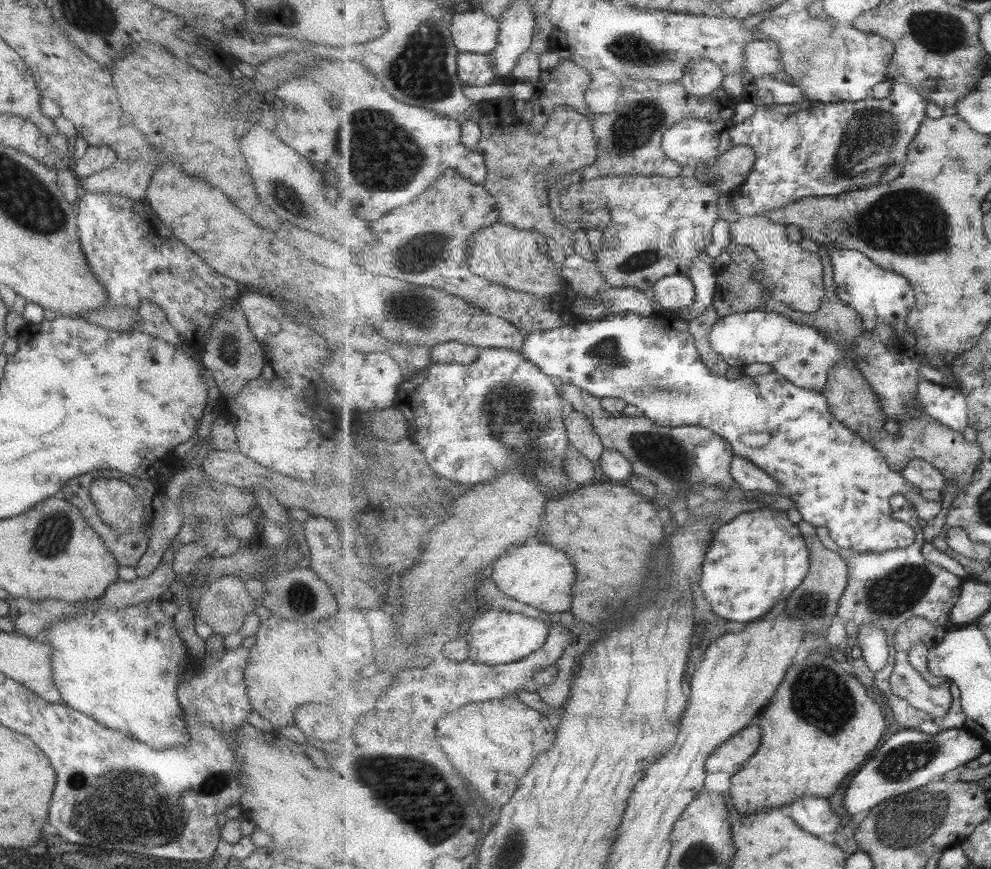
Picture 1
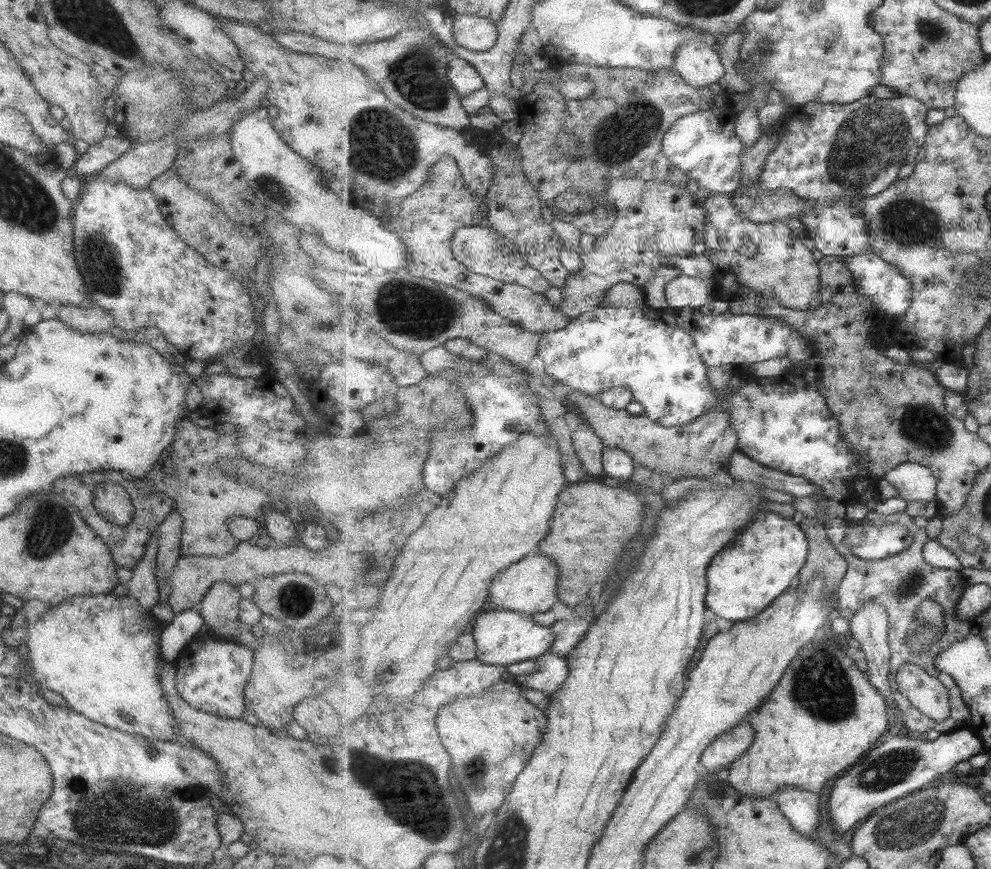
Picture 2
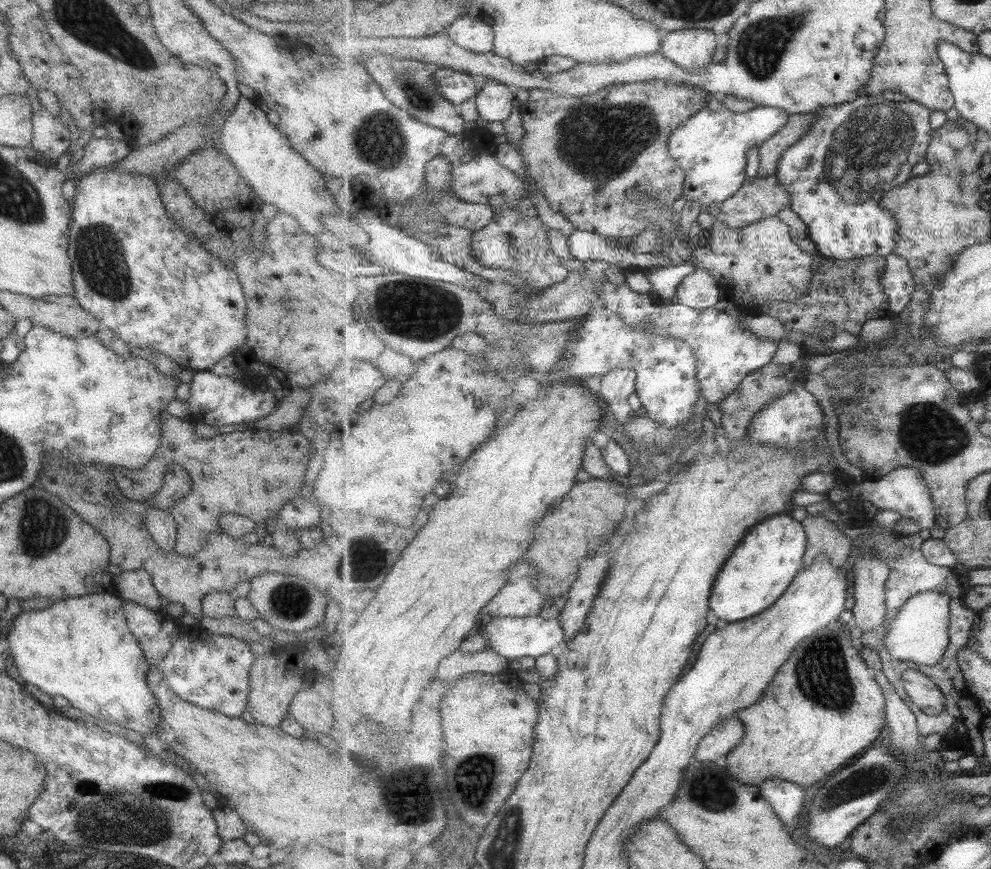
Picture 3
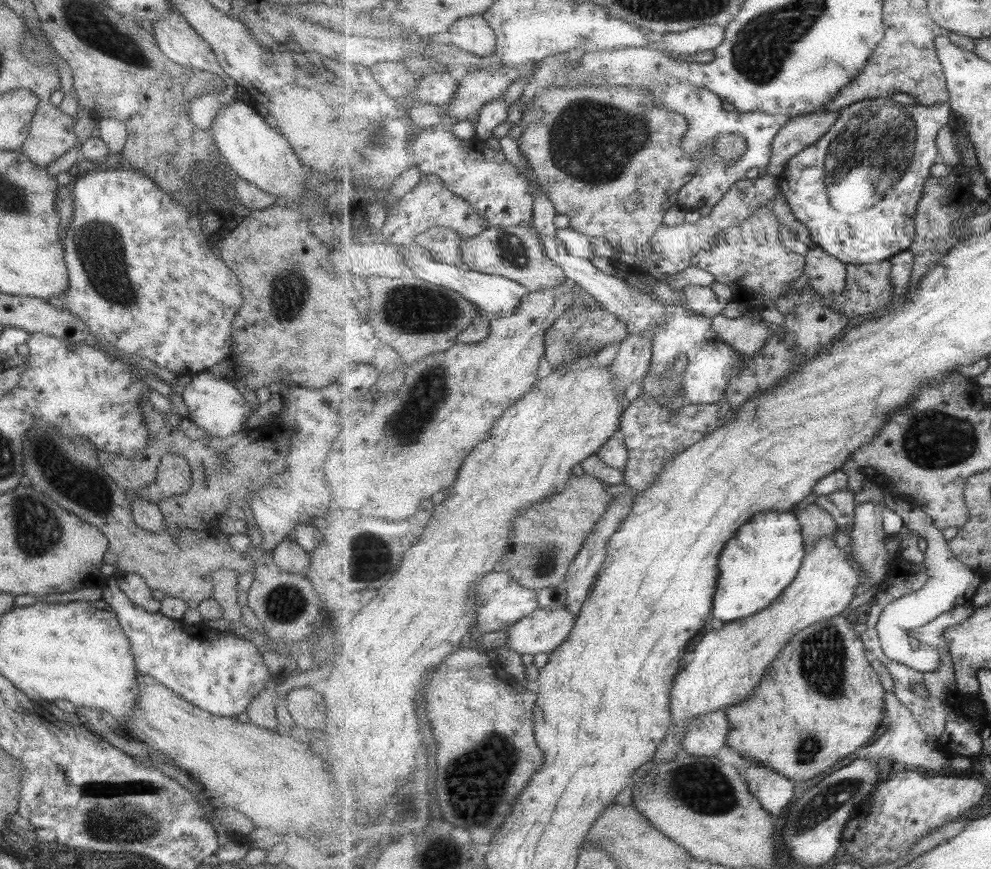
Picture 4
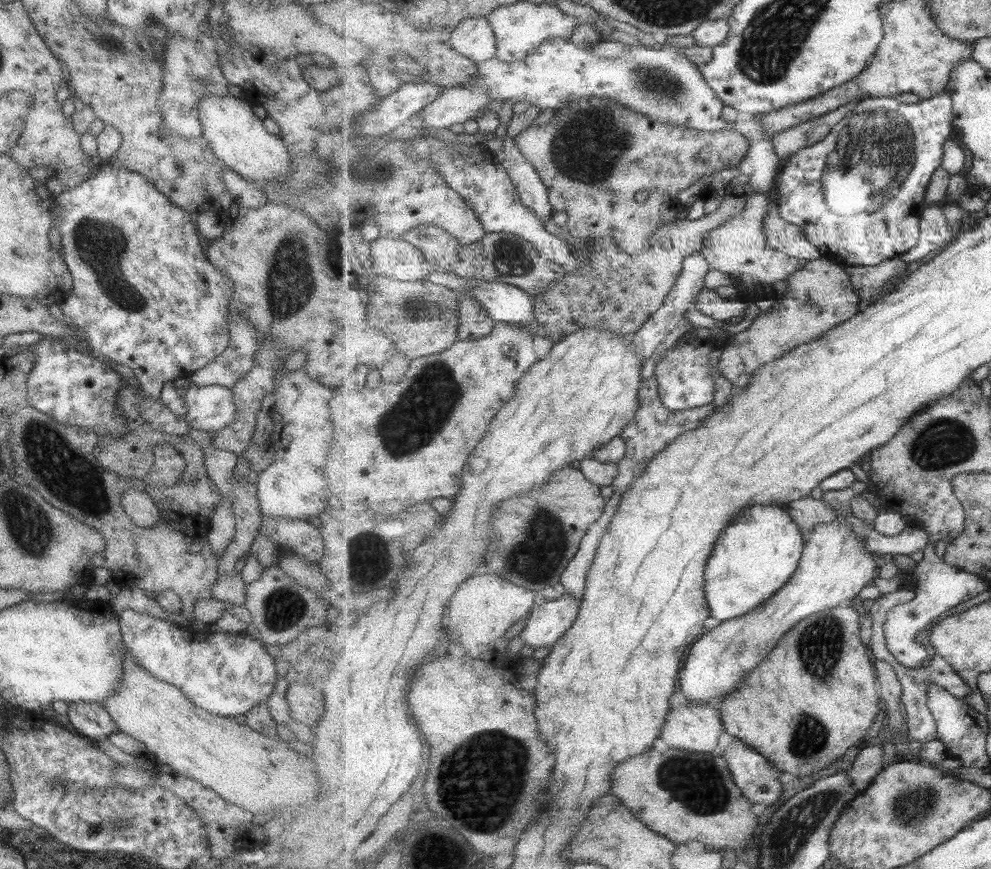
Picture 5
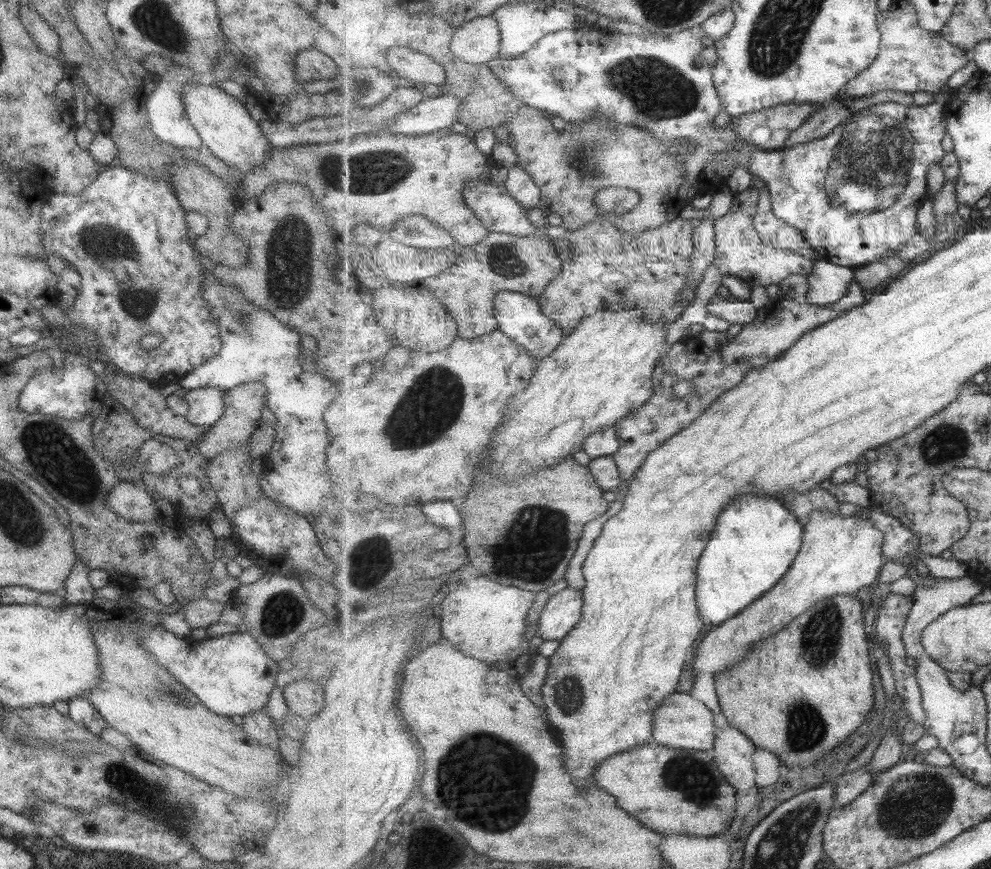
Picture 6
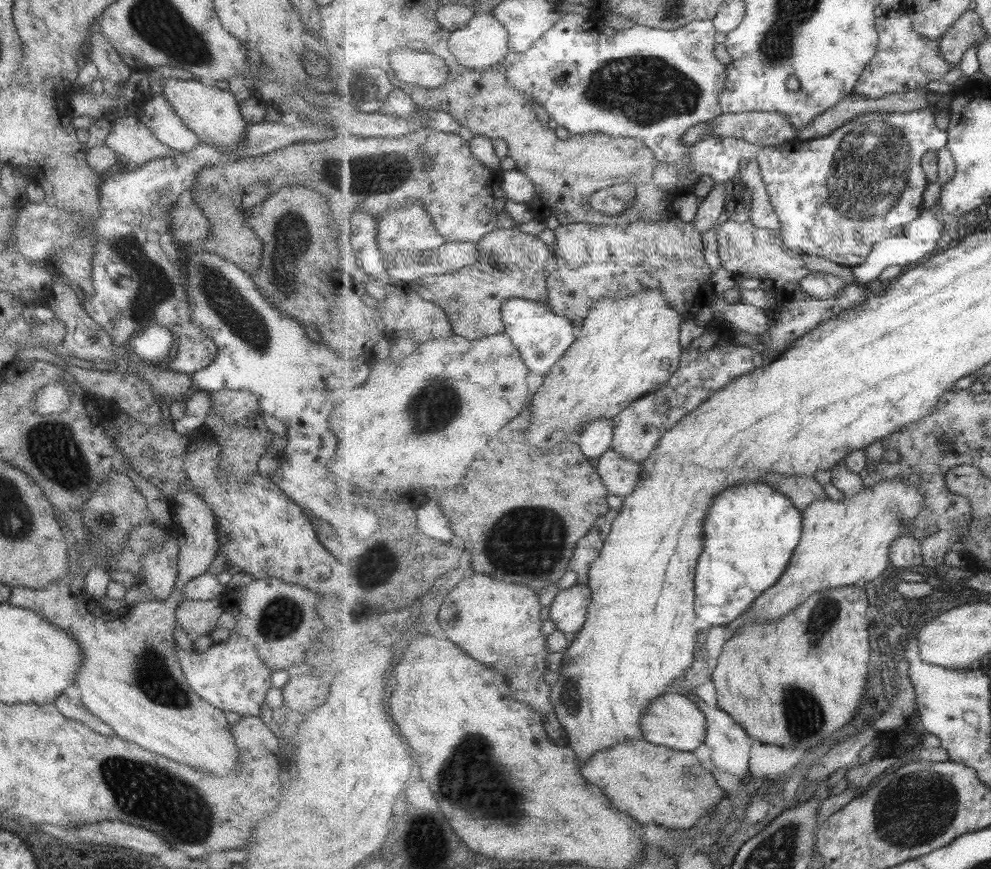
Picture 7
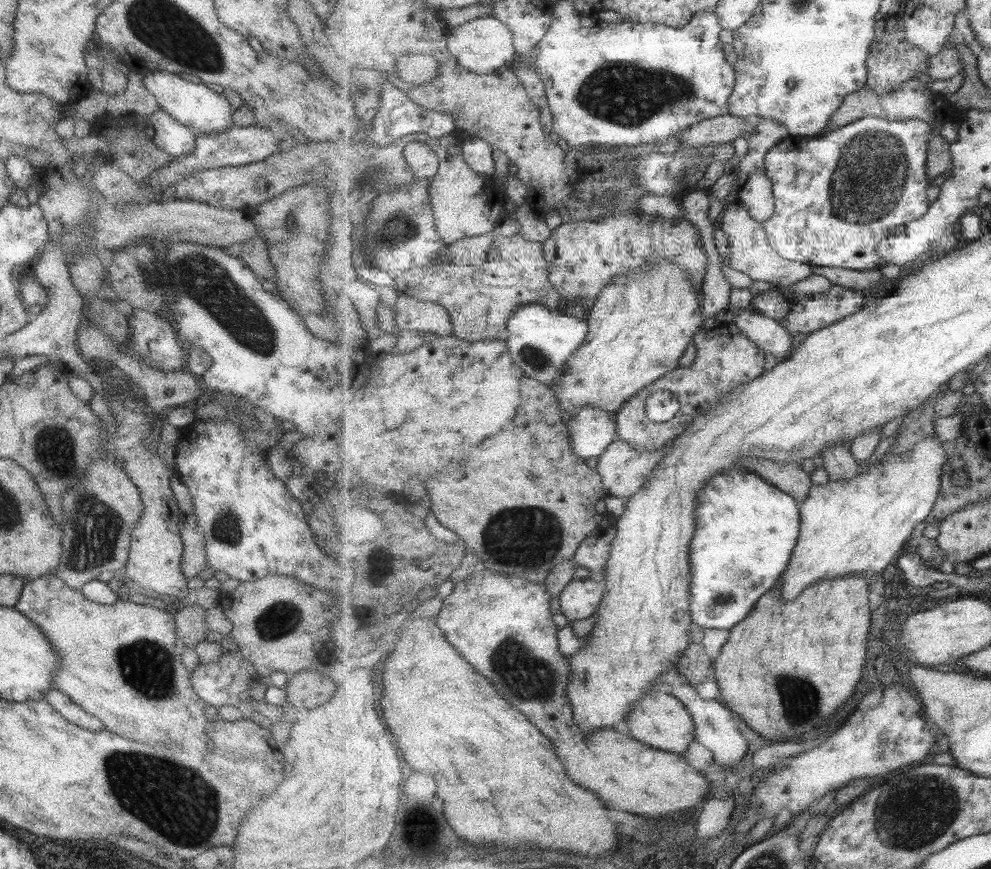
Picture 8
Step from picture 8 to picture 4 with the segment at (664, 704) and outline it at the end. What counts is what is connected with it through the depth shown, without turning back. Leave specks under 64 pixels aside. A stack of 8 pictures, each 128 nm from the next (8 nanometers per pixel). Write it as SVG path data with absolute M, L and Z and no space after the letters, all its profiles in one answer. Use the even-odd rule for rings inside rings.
M724 710L696 716L686 732L683 751L697 756L717 756L728 746L730 732L732 724Z

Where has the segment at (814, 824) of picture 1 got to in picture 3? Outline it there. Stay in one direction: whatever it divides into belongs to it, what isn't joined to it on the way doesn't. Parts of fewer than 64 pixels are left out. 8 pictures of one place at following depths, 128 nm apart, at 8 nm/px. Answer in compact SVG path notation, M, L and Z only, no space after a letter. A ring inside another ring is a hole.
M773 779L763 782L760 787L765 798L773 805L777 816L789 826L799 826L805 812L807 792L797 783Z

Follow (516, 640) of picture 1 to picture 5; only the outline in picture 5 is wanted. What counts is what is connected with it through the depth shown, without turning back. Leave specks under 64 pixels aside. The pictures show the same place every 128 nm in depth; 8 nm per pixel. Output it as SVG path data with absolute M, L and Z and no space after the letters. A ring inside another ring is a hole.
M566 592L557 600L536 606L520 638L535 651L554 647L576 623L581 603L582 599Z

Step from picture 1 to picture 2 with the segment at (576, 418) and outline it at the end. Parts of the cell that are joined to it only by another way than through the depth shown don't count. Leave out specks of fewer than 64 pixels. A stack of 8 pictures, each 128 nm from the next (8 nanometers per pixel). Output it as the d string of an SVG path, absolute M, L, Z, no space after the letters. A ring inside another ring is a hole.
M582 422L573 431L572 437L579 458L583 461L589 477L605 479L604 473L604 442L600 435L587 422Z

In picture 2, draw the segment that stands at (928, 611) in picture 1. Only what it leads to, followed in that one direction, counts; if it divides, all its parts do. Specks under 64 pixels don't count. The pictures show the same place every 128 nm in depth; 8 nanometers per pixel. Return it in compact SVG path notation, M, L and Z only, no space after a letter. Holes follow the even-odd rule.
M900 512L894 515L886 515L884 517L875 518L881 525L900 524L906 526L913 534L914 541L911 547L903 553L891 555L882 561L866 561L863 558L855 556L849 547L845 545L846 525L843 518L827 519L823 521L825 530L828 532L829 541L835 545L835 550L839 551L849 563L849 570L837 588L836 605L838 609L850 609L856 613L866 602L878 602L885 607L890 616L890 645L892 648L891 657L891 697L895 706L900 711L903 722L903 731L917 735L920 732L927 732L934 729L941 734L952 732L953 730L963 728L975 722L971 709L962 697L962 692L957 681L946 672L941 672L935 666L935 654L937 651L944 651L954 642L963 640L971 632L968 620L961 620L957 616L957 605L960 603L963 593L970 587L968 580L958 570L945 570L943 568L934 567L929 564L924 557L924 547L929 543L930 539L925 532L925 527L917 526L915 518L909 516L907 512ZM926 600L934 600L938 602L943 609L944 616L944 632L943 634L922 653L912 651L910 638L918 632L918 622L914 619L920 610L921 604ZM905 663L914 663L925 669L929 676L937 677L951 693L950 701L952 706L951 716L943 722L937 722L924 715L919 711L906 696L902 695L897 688L897 673L899 667Z

